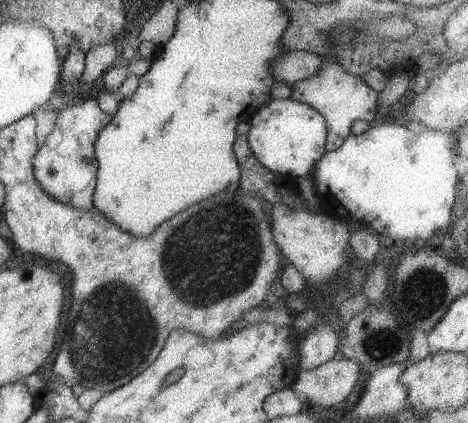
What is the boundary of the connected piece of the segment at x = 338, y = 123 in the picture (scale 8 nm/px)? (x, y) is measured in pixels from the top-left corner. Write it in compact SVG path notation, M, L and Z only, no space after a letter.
M325 56L323 59L322 68L316 74L296 81L289 87L291 99L310 105L323 116L327 126L324 149L329 151L339 147L350 134L349 126L353 120L361 119L369 124L377 122L378 93L365 83L363 77L345 71L334 57Z

